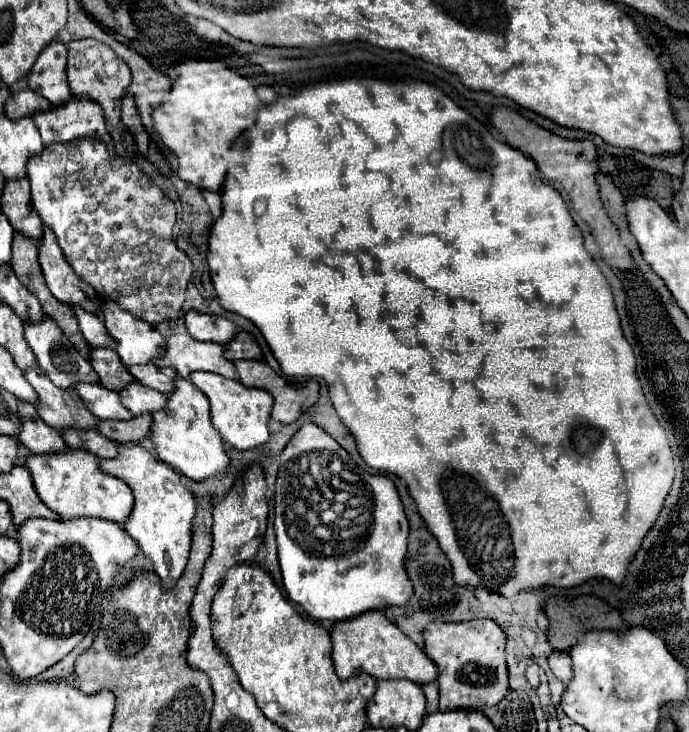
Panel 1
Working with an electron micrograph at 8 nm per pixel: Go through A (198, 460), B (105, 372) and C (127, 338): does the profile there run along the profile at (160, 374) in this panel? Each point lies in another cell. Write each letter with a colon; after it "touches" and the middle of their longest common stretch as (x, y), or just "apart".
A: touches (174, 388)
B: touches (131, 374)
C: touches (140, 365)

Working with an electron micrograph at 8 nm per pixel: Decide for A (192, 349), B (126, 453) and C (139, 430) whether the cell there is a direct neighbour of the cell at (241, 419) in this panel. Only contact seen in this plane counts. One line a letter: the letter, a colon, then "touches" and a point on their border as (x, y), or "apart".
A: touches (214, 373)
B: apart
C: apart

